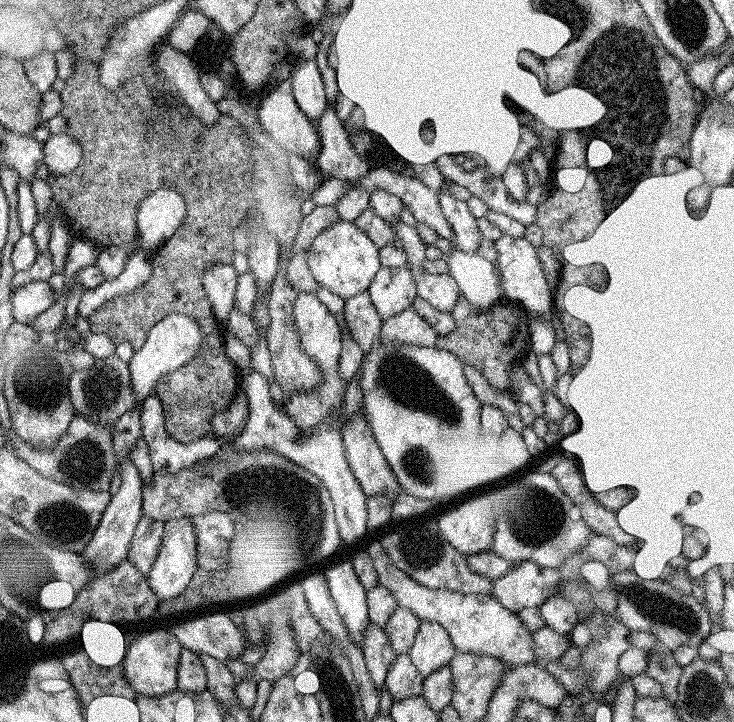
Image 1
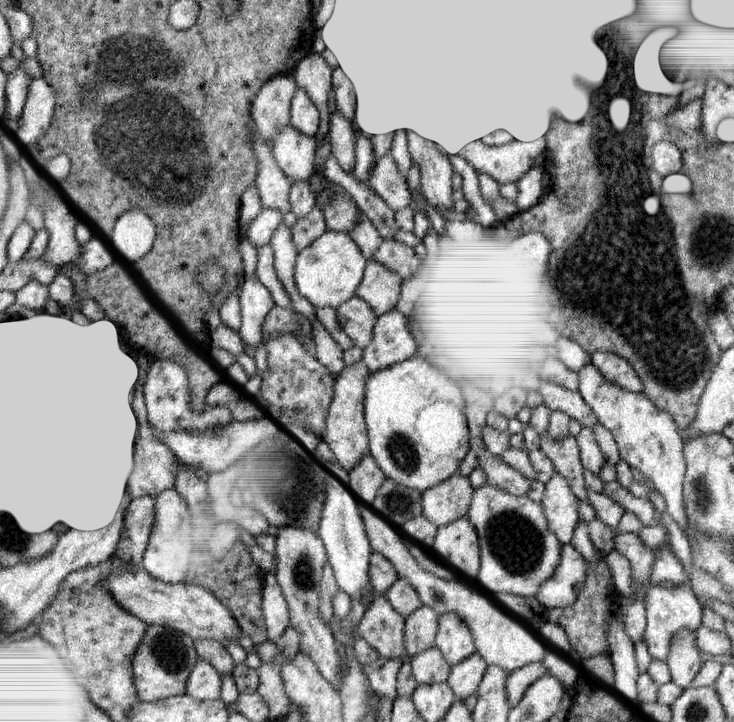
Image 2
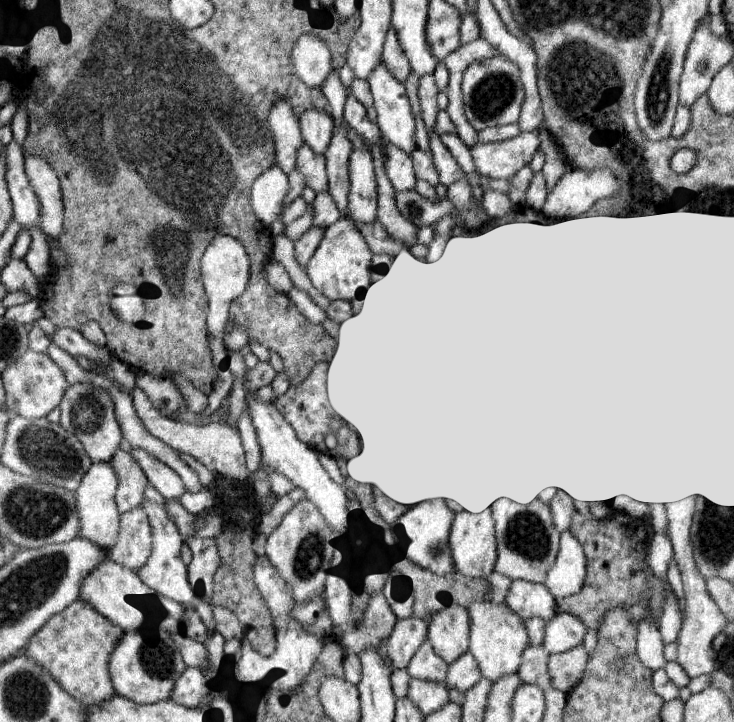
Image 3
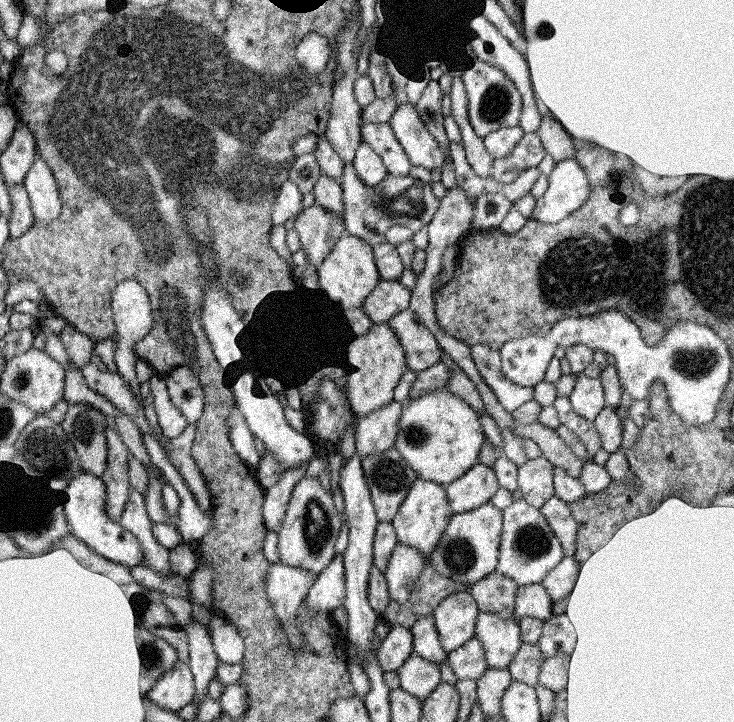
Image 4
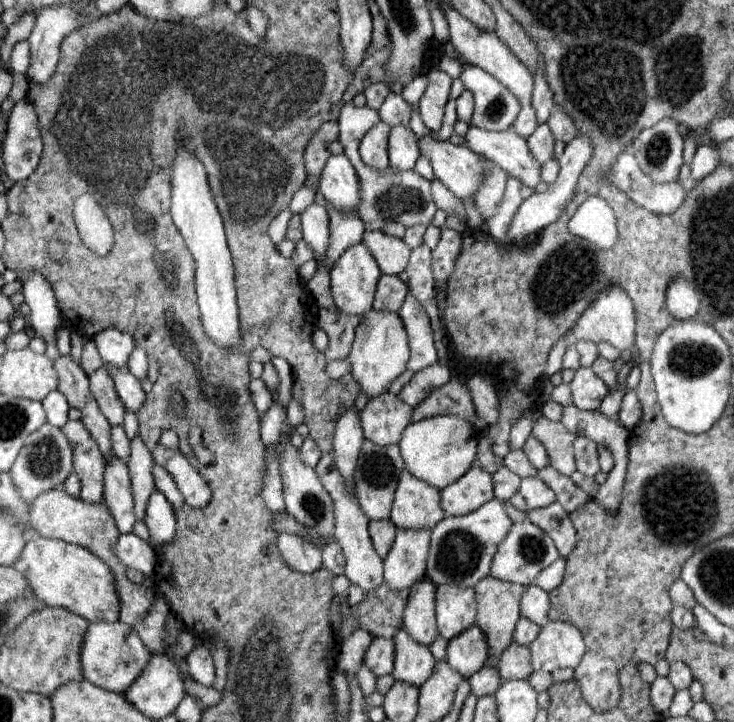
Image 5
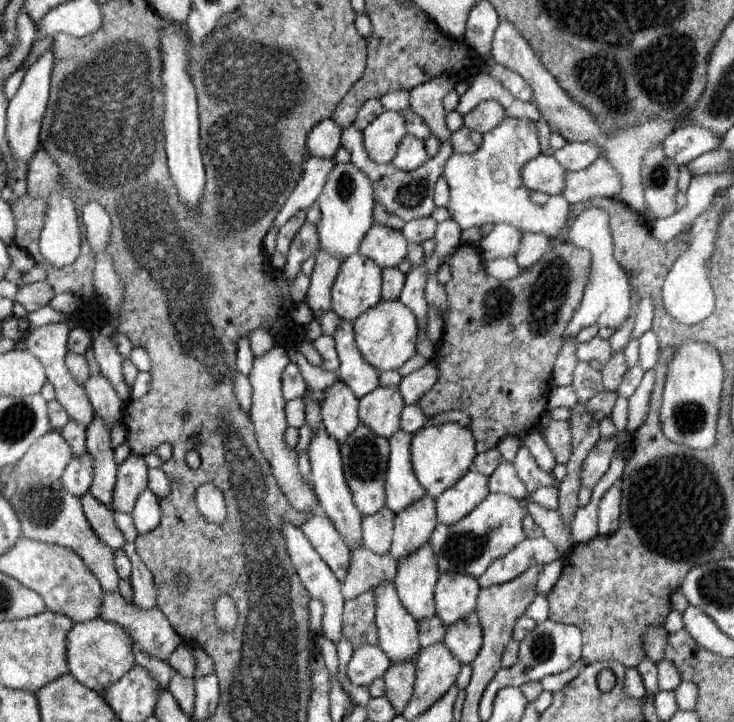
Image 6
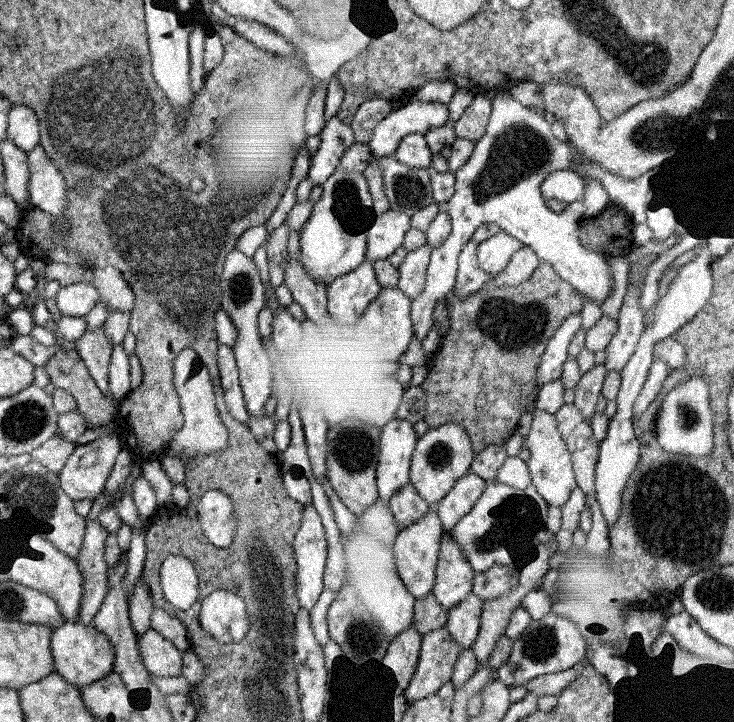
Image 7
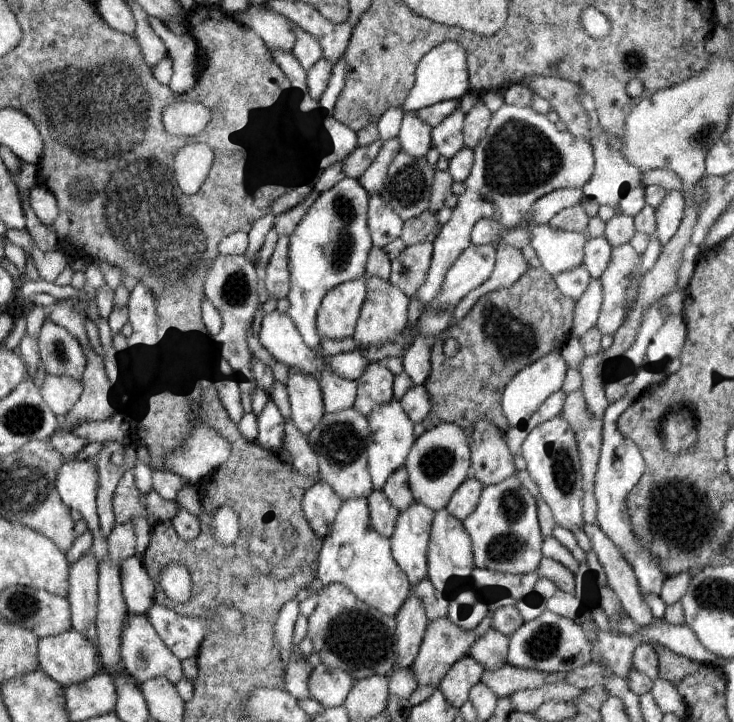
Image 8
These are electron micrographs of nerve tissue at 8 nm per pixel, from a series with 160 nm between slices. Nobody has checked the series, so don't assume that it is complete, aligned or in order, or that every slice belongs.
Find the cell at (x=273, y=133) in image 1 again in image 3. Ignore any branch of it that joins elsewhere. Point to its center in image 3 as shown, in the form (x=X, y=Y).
(x=313, y=167)

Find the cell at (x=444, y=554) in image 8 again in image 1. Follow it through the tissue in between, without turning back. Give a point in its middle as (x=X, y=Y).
(x=432, y=650)

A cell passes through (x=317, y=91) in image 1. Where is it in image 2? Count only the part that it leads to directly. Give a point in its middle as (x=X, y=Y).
(x=304, y=115)

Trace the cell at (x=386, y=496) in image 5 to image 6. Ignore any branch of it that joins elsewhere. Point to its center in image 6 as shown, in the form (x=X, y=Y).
(x=364, y=457)

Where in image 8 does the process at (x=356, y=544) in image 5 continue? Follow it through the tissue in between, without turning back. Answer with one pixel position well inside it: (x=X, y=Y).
(x=307, y=410)

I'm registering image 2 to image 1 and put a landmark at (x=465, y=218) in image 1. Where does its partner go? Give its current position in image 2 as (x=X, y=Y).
(x=459, y=216)

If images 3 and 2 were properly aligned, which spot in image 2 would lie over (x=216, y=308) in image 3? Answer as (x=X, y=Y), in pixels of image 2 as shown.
(x=201, y=324)

